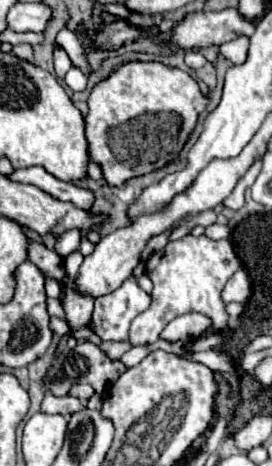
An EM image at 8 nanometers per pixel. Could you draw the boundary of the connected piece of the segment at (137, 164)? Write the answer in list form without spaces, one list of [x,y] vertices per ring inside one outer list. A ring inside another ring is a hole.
[[[129,62],[113,72],[107,80],[99,82],[89,96],[89,114],[85,116],[85,136],[89,142],[91,162],[101,166],[103,178],[109,186],[121,186],[127,178],[149,174],[171,162],[183,144],[187,142],[191,130],[195,128],[199,112],[207,106],[207,98],[201,94],[197,82],[179,68],[169,68],[159,62]]]

